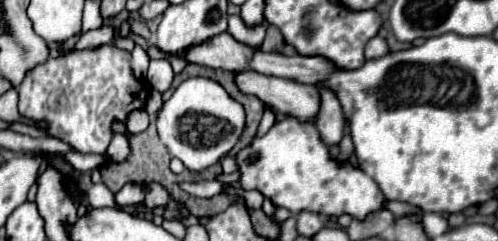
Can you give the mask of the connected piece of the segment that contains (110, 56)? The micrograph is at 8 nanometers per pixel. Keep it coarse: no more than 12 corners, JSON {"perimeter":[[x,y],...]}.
{"perimeter":[[71,52],[19,86],[19,114],[105,154],[149,98],[131,54]]}

